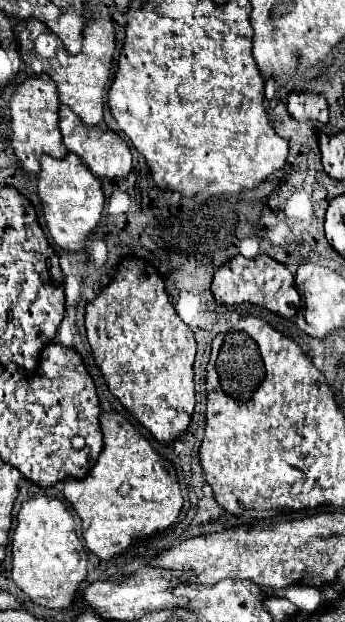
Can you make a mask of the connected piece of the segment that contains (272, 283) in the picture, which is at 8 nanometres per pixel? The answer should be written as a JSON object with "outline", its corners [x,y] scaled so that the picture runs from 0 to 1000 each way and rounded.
{"outline":[[[684,410],[672,420],[661,420],[649,429],[638,429],[632,439],[620,442],[614,471],[620,471],[620,481],[643,490],[690,490],[696,484],[736,487],[736,490],[783,497],[788,503],[800,503],[835,516],[858,503],[852,484],[870,484],[870,474],[852,461],[852,442],[835,436],[829,426],[783,416],[777,410],[748,410],[736,416]]]}

